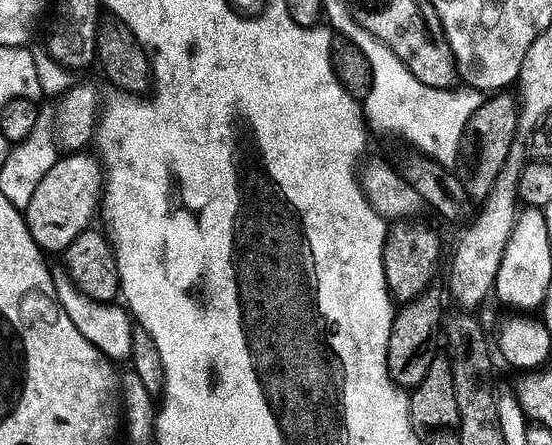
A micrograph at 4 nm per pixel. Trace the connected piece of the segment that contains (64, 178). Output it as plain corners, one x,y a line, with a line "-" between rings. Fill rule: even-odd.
86,151
67,154
60,158
45,174
45,182
37,186
33,202
25,210
27,228
35,245
44,253
66,253
82,232
88,231
95,220
95,211
99,208
99,199
105,196
105,168
100,157
87,156

